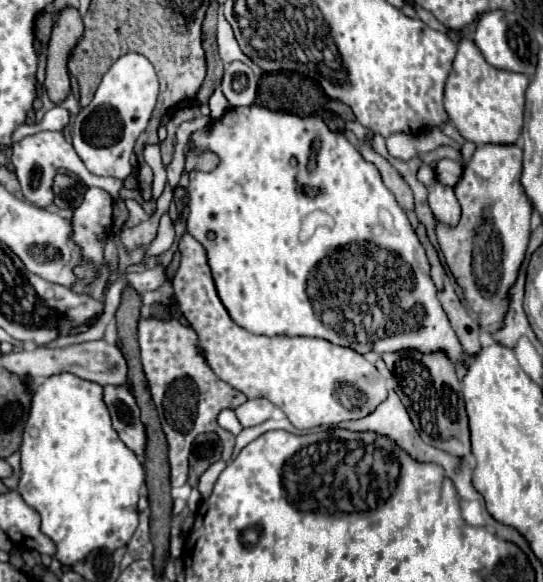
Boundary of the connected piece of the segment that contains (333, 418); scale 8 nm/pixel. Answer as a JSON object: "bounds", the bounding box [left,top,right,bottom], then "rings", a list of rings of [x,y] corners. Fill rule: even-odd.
{"bounds":[173,234,387,430],"rings":[[[183,234],[179,252],[181,266],[173,278],[179,310],[197,332],[197,348],[207,366],[223,382],[231,384],[247,398],[267,398],[281,408],[289,422],[299,430],[321,424],[335,426],[343,420],[363,418],[387,398],[383,376],[351,348],[321,338],[257,336],[237,326],[217,296],[205,248],[191,234]]]}

